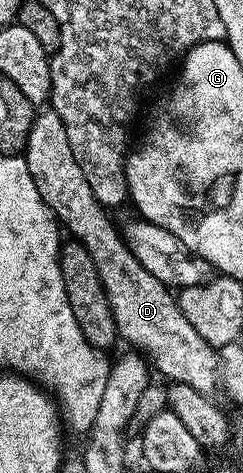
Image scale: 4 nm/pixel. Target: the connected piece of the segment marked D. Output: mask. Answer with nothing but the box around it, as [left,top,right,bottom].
[25,110,221,396]

